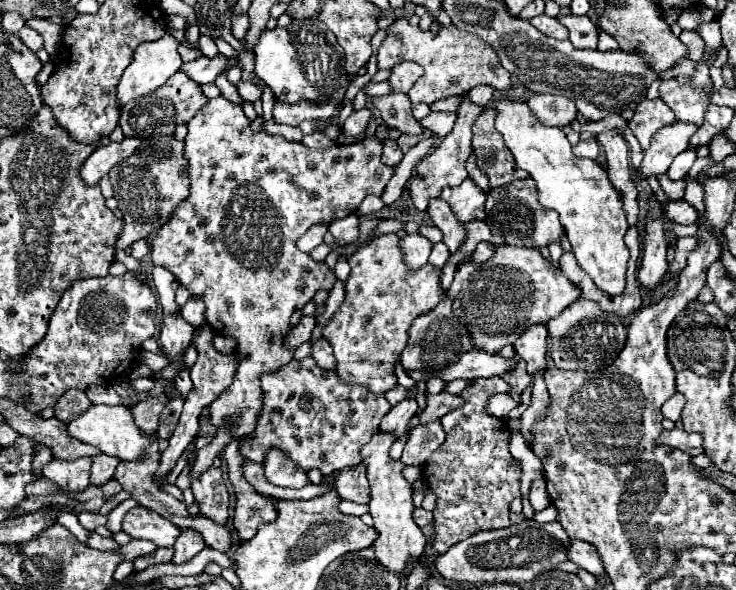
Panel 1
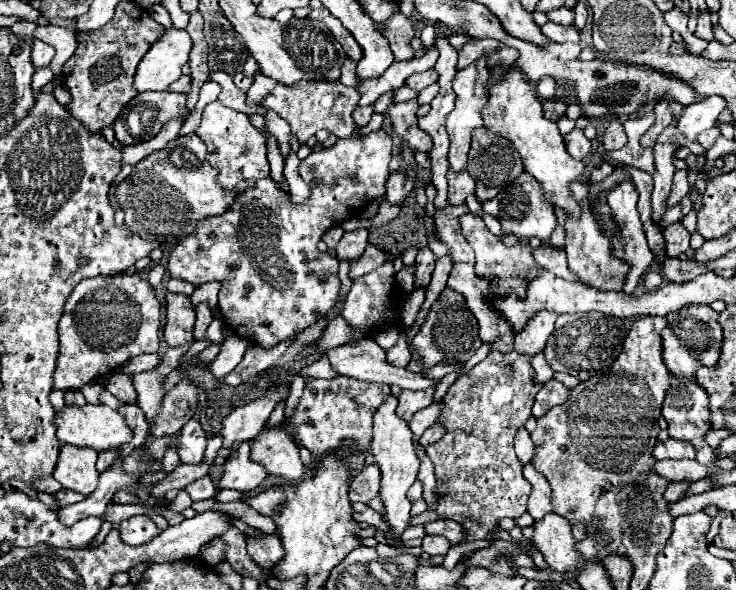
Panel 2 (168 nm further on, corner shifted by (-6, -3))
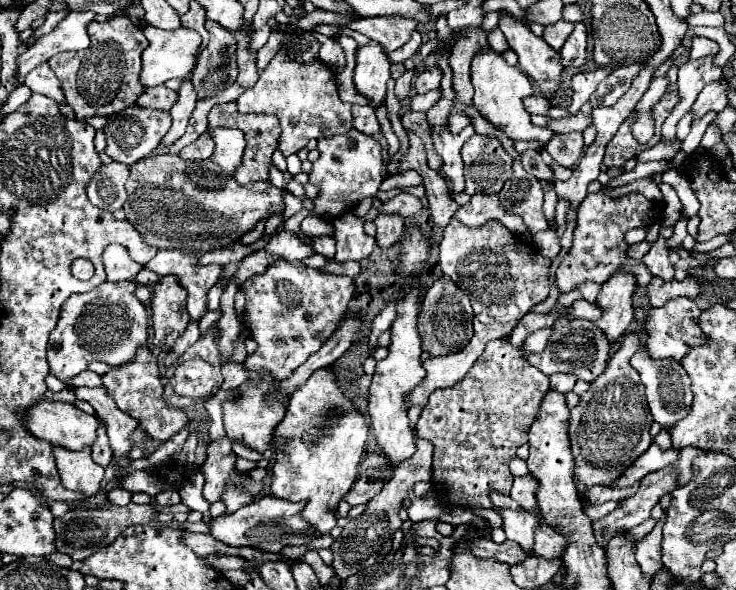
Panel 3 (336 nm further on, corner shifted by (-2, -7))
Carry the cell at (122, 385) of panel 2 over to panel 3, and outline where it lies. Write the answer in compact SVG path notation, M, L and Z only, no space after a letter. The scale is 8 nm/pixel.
M141 345L135 353L135 359L131 363L113 367L109 373L103 375L103 387L109 391L109 395L115 399L117 407L125 411L127 415L141 421L143 429L157 441L167 441L175 433L181 431L181 427L187 425L187 415L183 409L171 407L163 401L163 375L159 371L159 361L153 355L153 351L147 345Z

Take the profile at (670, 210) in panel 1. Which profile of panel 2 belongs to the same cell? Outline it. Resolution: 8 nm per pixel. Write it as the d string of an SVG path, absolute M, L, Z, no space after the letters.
M681 221L671 223L663 229L663 237L667 239L667 257L677 257L689 251L689 231Z

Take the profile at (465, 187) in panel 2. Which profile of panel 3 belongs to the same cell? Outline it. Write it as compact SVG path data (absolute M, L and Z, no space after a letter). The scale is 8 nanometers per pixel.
M439 125L433 127L433 143L437 153L443 157L443 167L441 171L449 175L449 179L453 181L453 191L459 193L465 189L465 181L463 181L463 159L461 159L461 147L463 143L475 135L475 127L467 125L465 129L461 129L459 133L451 133L449 125Z

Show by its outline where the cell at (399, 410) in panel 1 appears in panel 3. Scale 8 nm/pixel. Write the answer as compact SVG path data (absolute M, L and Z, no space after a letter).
M457 219L443 231L443 239L439 243L439 265L443 275L447 275L453 283L463 289L473 305L473 329L475 335L469 345L457 353L431 357L423 363L427 375L415 391L409 395L409 405L425 405L429 395L437 389L453 387L459 383L467 371L473 367L475 359L483 353L483 347L491 339L505 339L517 325L517 321L537 303L545 301L551 291L549 283L549 267L551 259L545 259L531 243L519 239L501 223L491 221L481 227L467 227Z

